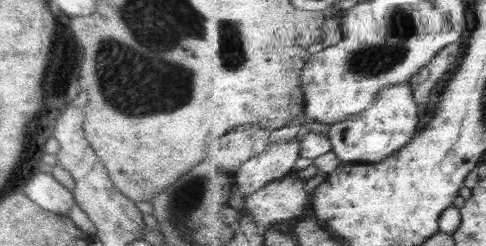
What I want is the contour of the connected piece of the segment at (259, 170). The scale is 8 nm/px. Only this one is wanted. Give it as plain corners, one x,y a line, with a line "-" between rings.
303,127
300,134
287,142
271,142
268,149
243,164
234,177
234,203
240,204
251,194
259,192
270,182
295,172
295,162
300,157
300,138
310,130

